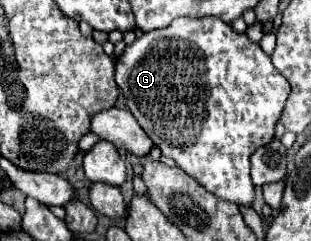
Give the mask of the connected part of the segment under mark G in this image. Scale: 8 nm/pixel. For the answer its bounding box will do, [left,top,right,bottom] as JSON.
[116,18,290,206]

